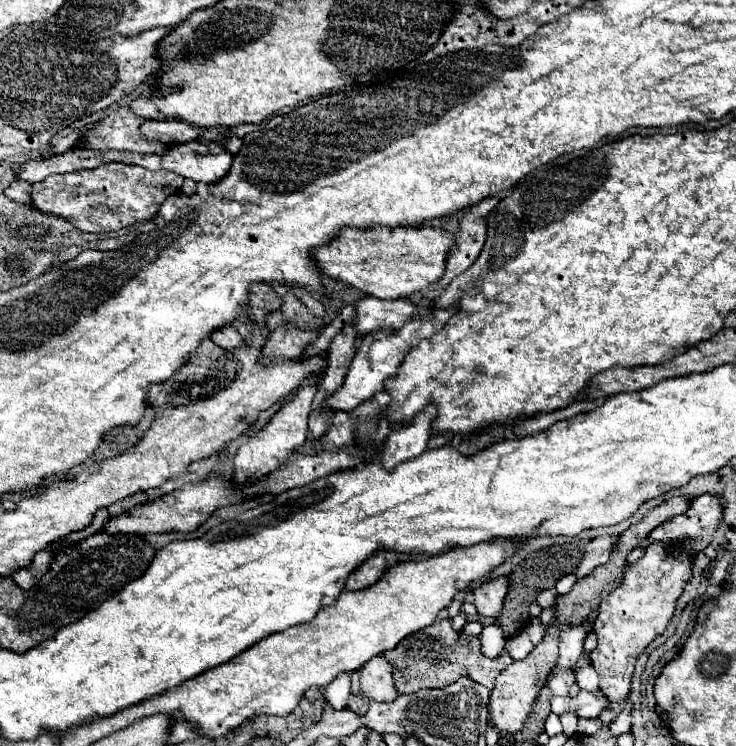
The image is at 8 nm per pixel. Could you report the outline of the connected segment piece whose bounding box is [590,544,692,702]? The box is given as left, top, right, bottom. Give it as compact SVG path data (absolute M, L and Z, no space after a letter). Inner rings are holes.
M650 544L646 554L626 566L622 582L602 600L594 632L598 636L598 646L592 650L592 666L600 676L600 690L610 702L624 702L630 692L630 680L634 674L634 662L638 654L668 626L676 598L682 594L686 580L690 580L690 560L692 556L668 556L666 548L660 544Z

